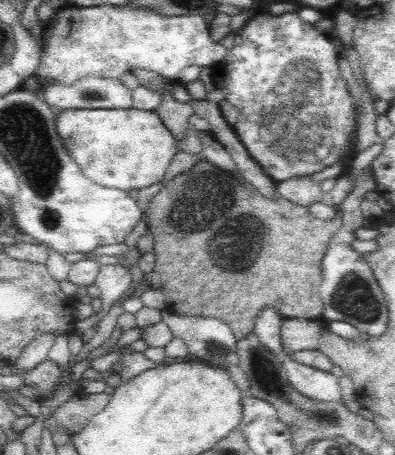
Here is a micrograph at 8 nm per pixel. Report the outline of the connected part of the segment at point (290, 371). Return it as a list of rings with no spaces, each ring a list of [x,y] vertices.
[[[291,356],[283,361],[283,367],[290,385],[309,399],[324,402],[342,400],[339,379],[334,374],[300,364]]]

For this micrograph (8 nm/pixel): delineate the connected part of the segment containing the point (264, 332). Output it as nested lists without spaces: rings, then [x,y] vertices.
[[[263,308],[255,320],[255,332],[266,350],[278,356],[284,354],[281,327],[284,316],[275,308]]]

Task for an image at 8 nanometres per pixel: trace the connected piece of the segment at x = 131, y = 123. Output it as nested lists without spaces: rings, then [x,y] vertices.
[[[136,108],[124,109],[73,109],[62,110],[57,116],[57,131],[60,141],[68,149],[70,157],[82,166],[82,172],[99,186],[120,188],[120,190],[143,189],[162,181],[166,169],[180,146],[174,135],[165,128],[160,116],[155,111],[142,111]]]

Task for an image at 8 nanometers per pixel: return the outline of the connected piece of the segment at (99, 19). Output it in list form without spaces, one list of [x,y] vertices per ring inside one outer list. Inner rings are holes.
[[[102,4],[90,7],[69,5],[56,11],[50,18],[52,36],[47,43],[47,52],[42,54],[35,71],[33,82],[58,82],[72,86],[84,76],[98,76],[108,80],[120,80],[122,74],[131,72],[131,68],[144,68],[169,80],[176,80],[188,66],[213,67],[224,60],[228,50],[212,41],[204,15],[160,15],[147,8],[130,8],[126,5]]]

